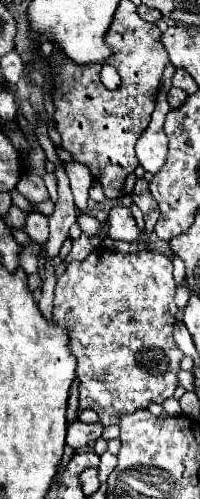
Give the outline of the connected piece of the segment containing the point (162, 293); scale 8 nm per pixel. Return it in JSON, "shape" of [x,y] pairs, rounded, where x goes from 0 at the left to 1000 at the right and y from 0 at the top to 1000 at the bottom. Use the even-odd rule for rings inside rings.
{"shape":[[[500,493],[470,505],[450,505],[430,513],[430,521],[340,529],[330,545],[290,557],[280,577],[270,577],[270,645],[300,653],[330,653],[350,661],[350,701],[390,717],[390,741],[380,741],[380,749],[390,749],[390,830],[410,822],[470,822],[500,834],[500,846],[520,854],[550,854],[550,850],[590,850],[600,834],[620,834],[620,830],[730,818],[760,806],[810,810],[830,798],[870,794],[870,778],[890,774],[880,745],[900,741],[900,717],[920,713],[860,677],[880,625],[890,625],[890,617],[870,609],[870,589],[880,589],[880,569],[860,557],[860,525],[820,509],[780,509],[780,505],[740,505],[740,501],[710,501],[680,509],[610,509],[610,505],[540,501],[540,497]]]}

